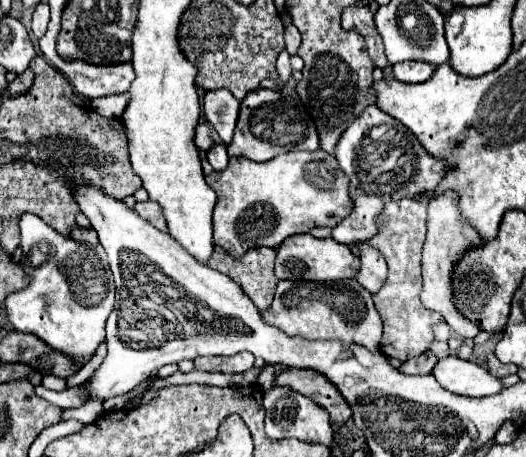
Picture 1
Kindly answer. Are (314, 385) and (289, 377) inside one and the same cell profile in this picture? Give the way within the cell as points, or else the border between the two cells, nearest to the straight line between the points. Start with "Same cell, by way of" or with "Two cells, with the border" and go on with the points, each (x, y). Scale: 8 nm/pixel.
Same cell, by way of (302, 385)

